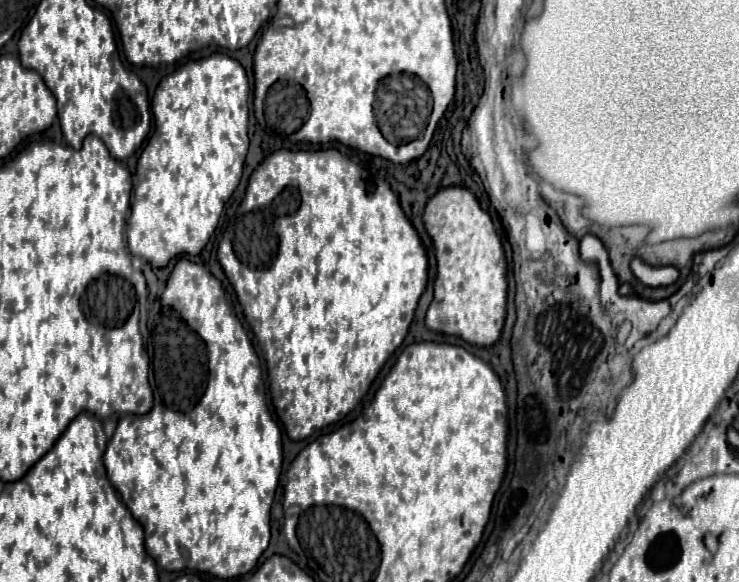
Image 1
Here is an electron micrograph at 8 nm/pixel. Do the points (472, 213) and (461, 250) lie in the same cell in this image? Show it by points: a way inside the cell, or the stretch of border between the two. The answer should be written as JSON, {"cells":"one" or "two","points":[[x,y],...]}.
{"cells":"one","points":[[476,236],[468,244]]}

